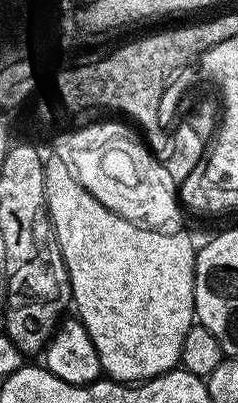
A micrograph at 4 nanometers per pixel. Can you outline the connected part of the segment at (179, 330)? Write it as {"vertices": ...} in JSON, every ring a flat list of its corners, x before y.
{"vertices":[[48,157,43,168,45,172,47,217,51,219,52,227,55,229,57,244,60,246,61,256,64,258,65,268,68,270,68,280,71,281,71,297,76,310,74,313,92,338,93,347,97,350,97,356,100,357,102,373,110,381,124,384,147,382,151,378,167,374,179,366,181,344,185,344,185,332,189,332,189,328,196,325,197,322,195,316,195,255,197,253,197,242,194,242,187,235,187,232,166,234,160,230,151,230,148,226,131,222,128,218,122,218,120,214,115,214,109,208,105,208,105,204,101,204,101,200,97,200,92,194,85,192,85,188,75,178,70,165,62,157,59,158,50,159]]}

